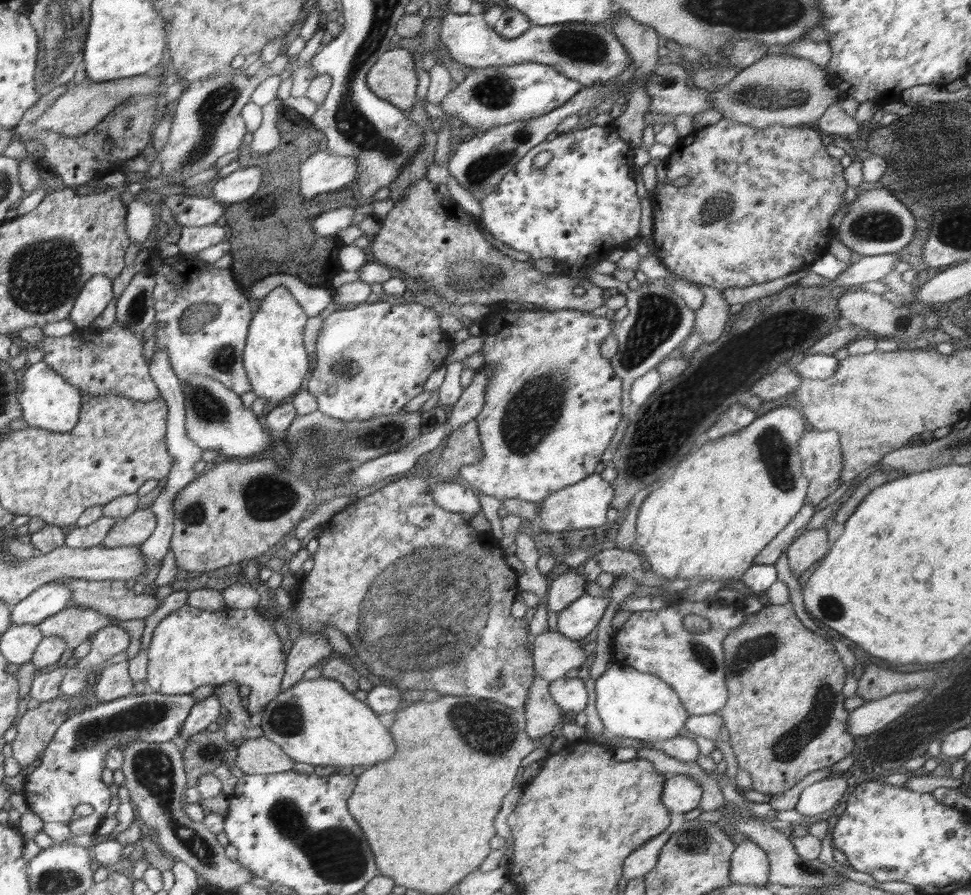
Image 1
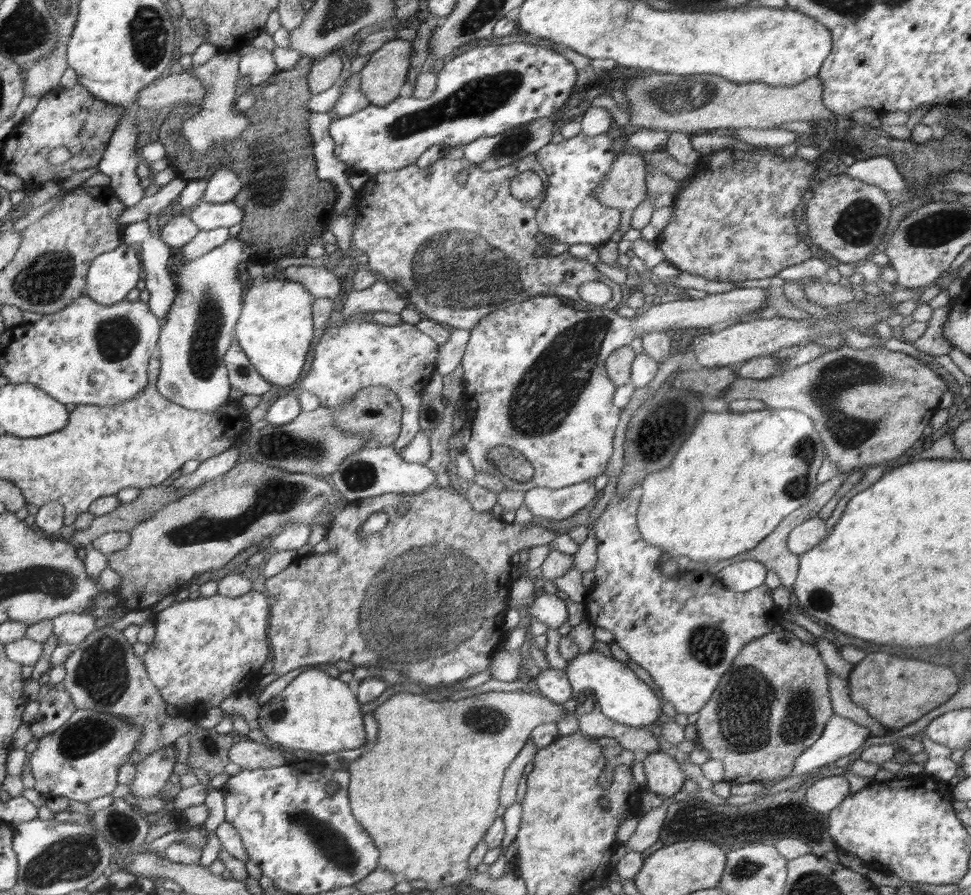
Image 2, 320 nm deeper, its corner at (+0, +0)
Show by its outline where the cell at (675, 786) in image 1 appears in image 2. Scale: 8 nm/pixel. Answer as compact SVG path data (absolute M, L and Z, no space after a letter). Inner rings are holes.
M654 752L639 756L646 775L647 789L664 799L669 799L681 791L685 774L672 756L664 752Z

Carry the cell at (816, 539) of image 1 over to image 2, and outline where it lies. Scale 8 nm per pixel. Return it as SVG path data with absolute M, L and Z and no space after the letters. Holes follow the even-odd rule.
M813 517L791 530L787 538L787 547L790 552L803 555L808 550L812 550L826 537L827 528L825 522L820 518Z

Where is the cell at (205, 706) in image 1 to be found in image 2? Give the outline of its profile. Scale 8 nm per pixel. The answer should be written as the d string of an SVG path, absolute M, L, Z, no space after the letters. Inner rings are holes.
M172 744L144 758L136 766L130 793L138 800L148 800L164 791L177 763L176 755L175 744Z

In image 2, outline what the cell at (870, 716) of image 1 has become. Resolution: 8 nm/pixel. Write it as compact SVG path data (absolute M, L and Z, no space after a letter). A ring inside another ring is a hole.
M833 714L826 724L823 734L798 758L793 766L793 775L804 775L814 768L829 765L849 756L870 737L866 726L858 726L848 718Z

